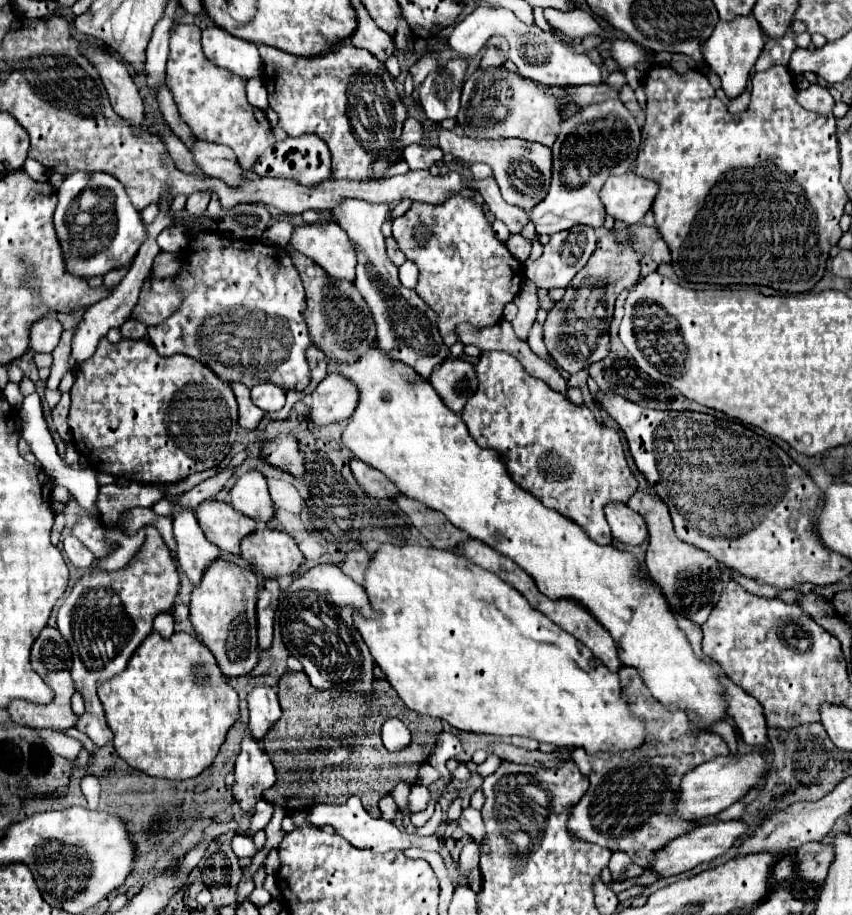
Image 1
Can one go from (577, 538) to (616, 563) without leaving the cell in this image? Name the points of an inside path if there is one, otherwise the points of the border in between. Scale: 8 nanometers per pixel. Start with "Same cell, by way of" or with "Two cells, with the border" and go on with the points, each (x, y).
Same cell, by way of (584, 560), (612, 563)

